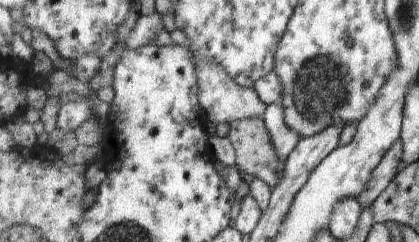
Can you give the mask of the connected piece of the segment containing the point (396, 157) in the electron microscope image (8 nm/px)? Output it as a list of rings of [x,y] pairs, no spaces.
[[[400,139],[398,143],[391,148],[386,155],[386,159],[375,171],[374,179],[371,180],[370,187],[367,192],[363,192],[363,196],[359,196],[358,200],[363,204],[363,209],[367,210],[369,206],[373,206],[375,202],[387,191],[387,188],[393,184],[399,172],[399,164],[403,161],[403,141]]]

